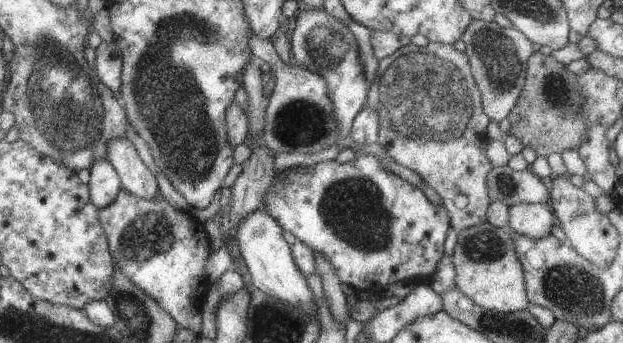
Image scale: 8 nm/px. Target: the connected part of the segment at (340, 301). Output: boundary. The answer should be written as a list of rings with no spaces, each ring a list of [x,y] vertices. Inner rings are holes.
[[[313,252],[313,262],[315,263],[315,271],[320,278],[322,291],[329,307],[329,312],[333,316],[333,320],[337,324],[345,327],[345,322],[349,318],[349,310],[347,310],[347,302],[345,296],[340,288],[340,280],[336,274],[336,270],[329,260],[325,260],[325,256],[321,256],[318,252]]]

